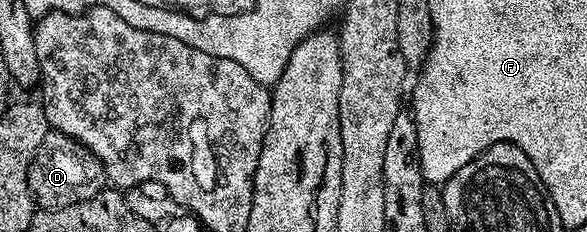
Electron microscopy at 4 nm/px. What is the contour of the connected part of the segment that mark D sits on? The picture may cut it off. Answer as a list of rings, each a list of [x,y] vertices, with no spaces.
[[[50,130],[29,167],[29,189],[34,201],[42,209],[52,210],[71,206],[75,202],[87,202],[87,198],[95,198],[95,194],[102,192],[105,187],[105,168],[99,158],[95,158],[91,150],[87,150],[72,136]]]

